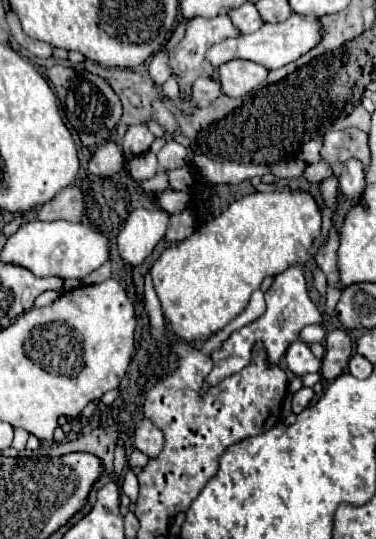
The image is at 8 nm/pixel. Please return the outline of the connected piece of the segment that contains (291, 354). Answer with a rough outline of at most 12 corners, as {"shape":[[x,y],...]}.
{"shape":[[302,342],[286,352],[292,374],[320,372],[322,362]]}

